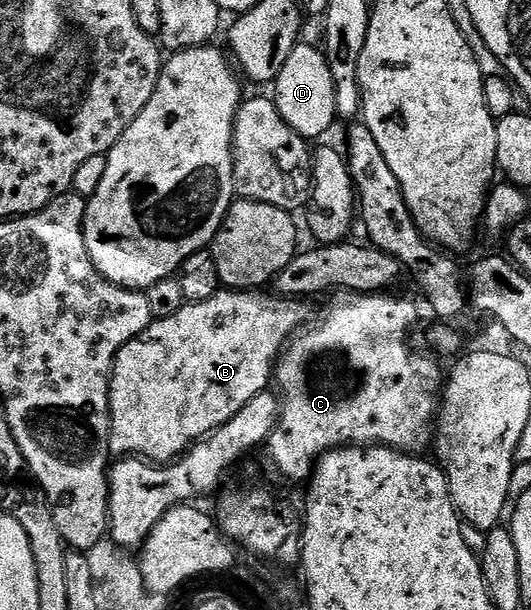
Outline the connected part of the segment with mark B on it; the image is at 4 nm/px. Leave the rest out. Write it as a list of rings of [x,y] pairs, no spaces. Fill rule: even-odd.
[[[221,289],[213,297],[209,297],[205,301],[200,303],[188,303],[186,307],[181,309],[181,313],[176,313],[173,317],[165,317],[164,319],[156,319],[152,322],[151,326],[147,328],[143,334],[137,336],[133,341],[129,341],[121,349],[121,353],[117,357],[115,362],[115,372],[111,375],[111,453],[115,457],[135,457],[139,456],[148,461],[154,461],[160,465],[166,465],[179,458],[185,451],[188,450],[196,441],[202,440],[204,437],[211,434],[212,431],[219,430],[219,427],[225,425],[229,422],[236,413],[239,412],[245,405],[249,405],[249,401],[253,401],[253,397],[257,397],[261,392],[268,390],[269,384],[267,382],[272,382],[273,376],[277,371],[277,364],[287,346],[291,342],[293,336],[300,329],[306,328],[309,323],[309,318],[307,319],[307,306],[306,302],[300,301],[298,299],[285,299],[282,297],[276,297],[274,294],[268,293],[268,295],[259,295],[263,293],[256,293],[251,289]]]

